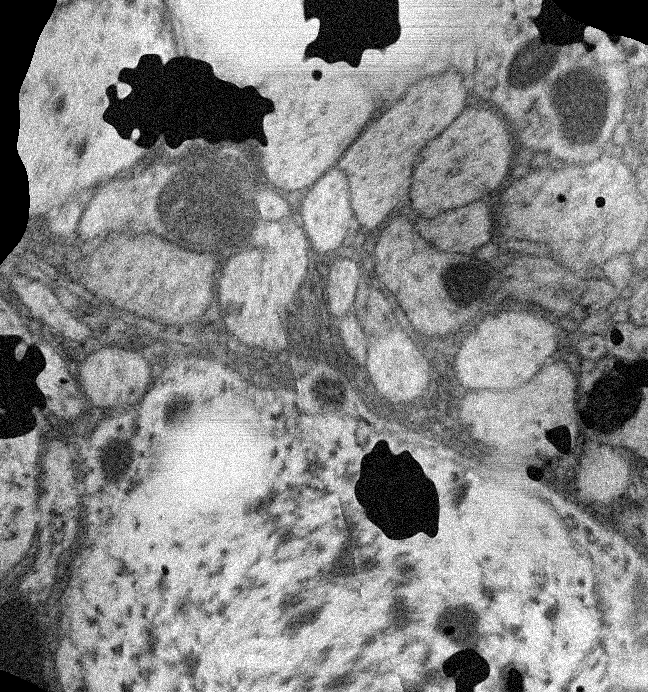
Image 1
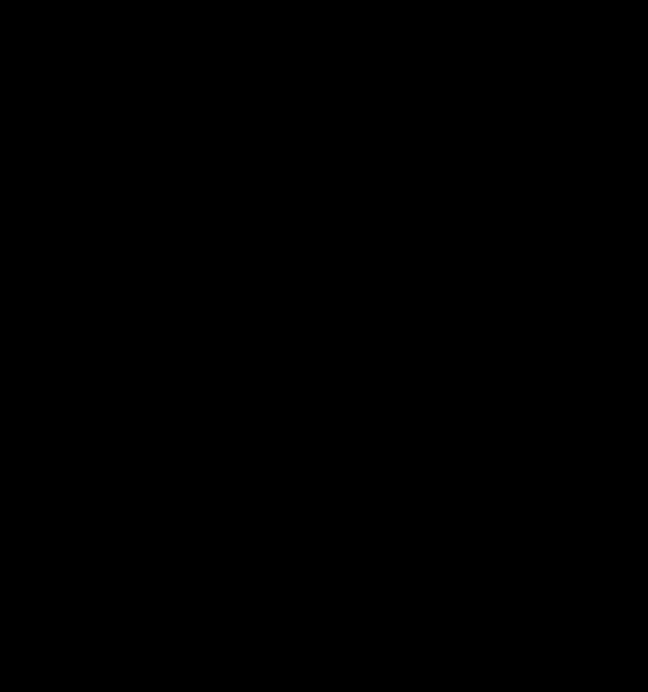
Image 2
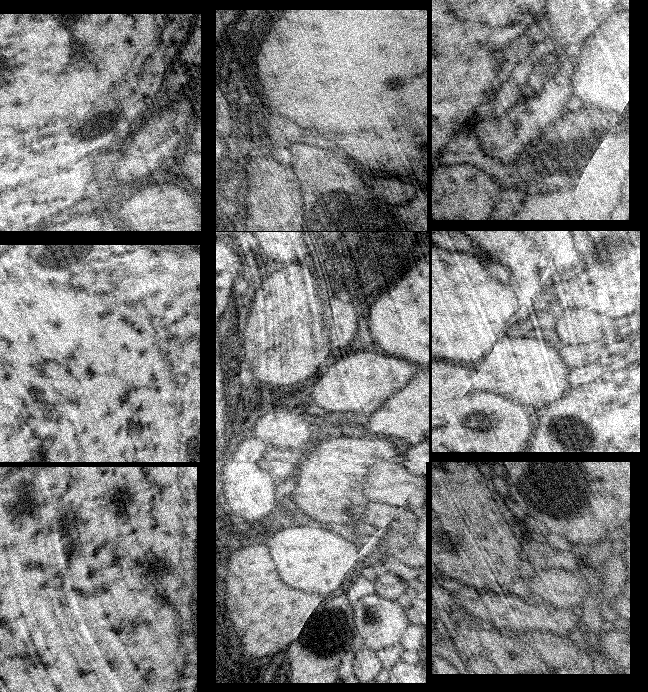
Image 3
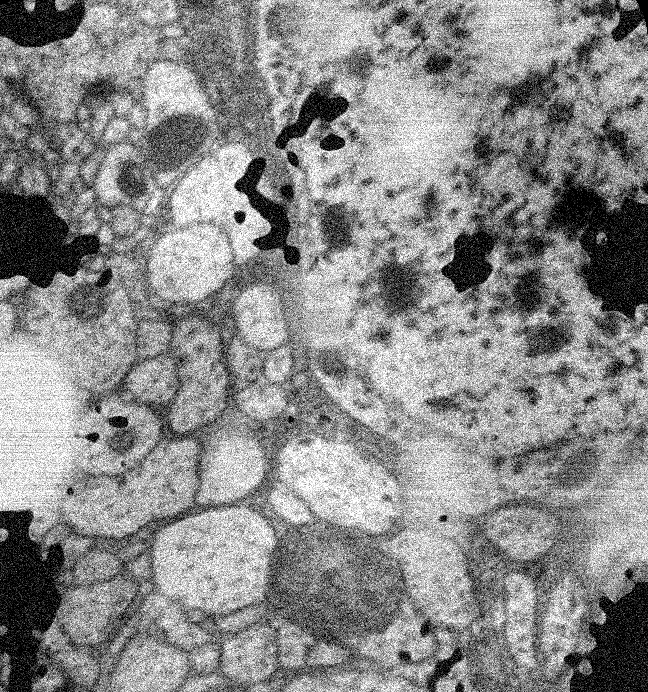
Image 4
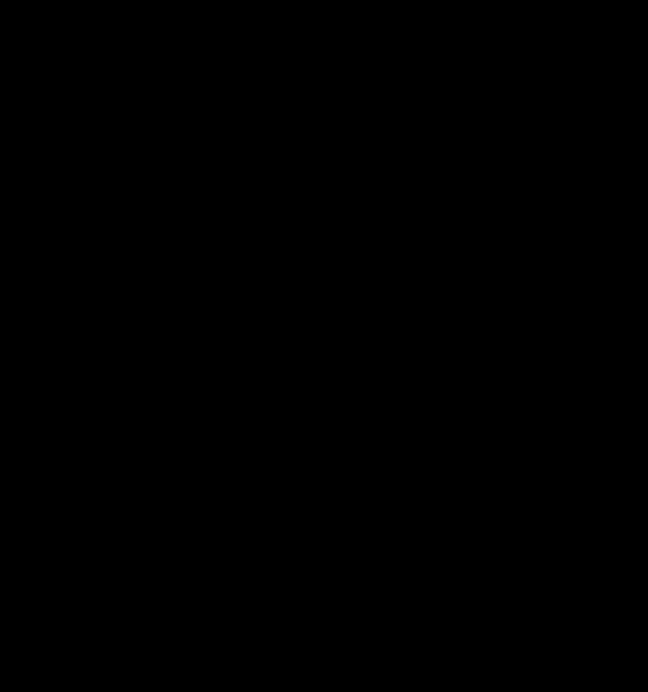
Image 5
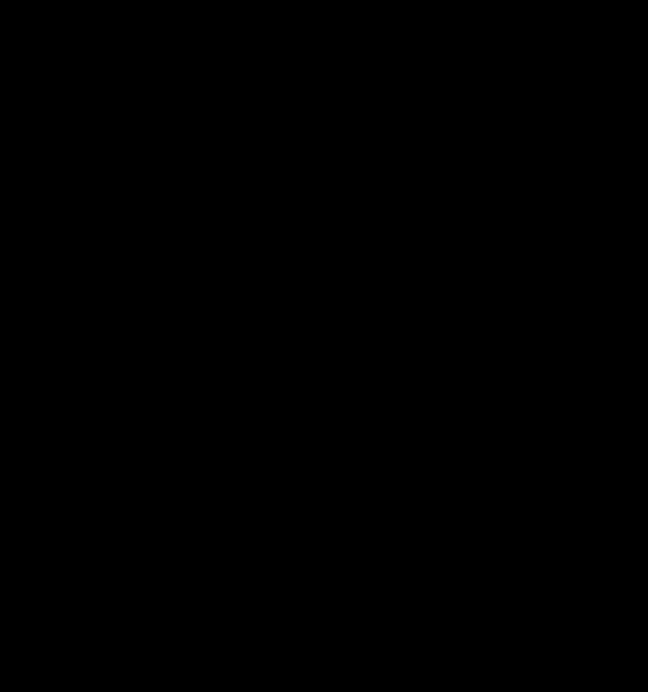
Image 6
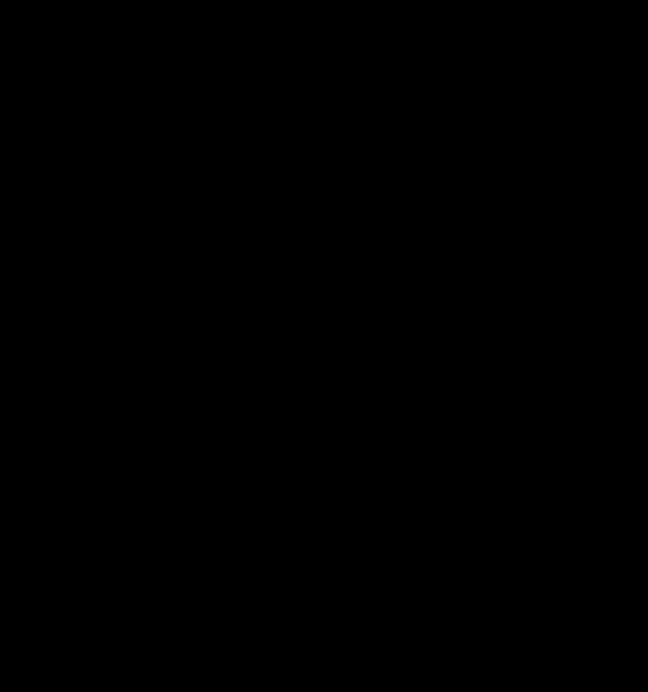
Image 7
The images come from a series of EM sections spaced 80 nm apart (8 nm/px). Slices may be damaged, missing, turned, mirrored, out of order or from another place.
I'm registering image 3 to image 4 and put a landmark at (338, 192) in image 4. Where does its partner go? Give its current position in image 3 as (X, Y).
(146, 604)

